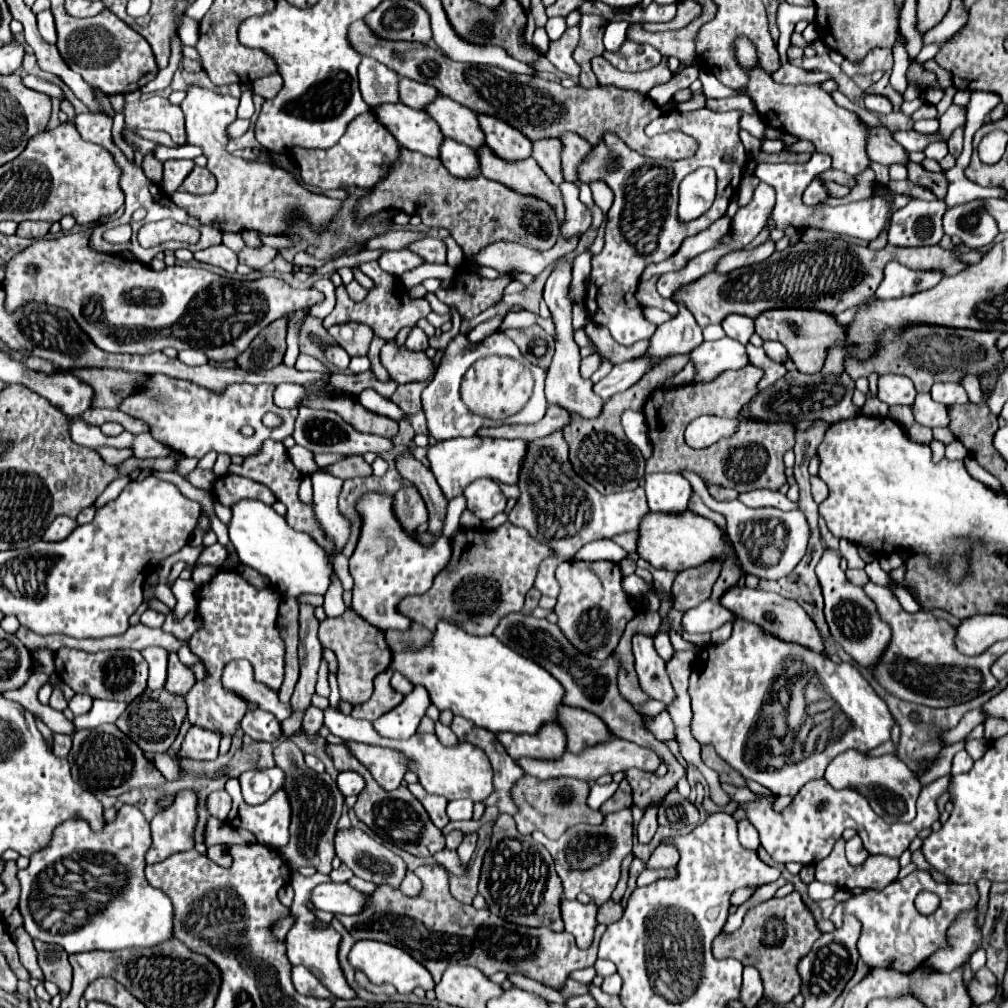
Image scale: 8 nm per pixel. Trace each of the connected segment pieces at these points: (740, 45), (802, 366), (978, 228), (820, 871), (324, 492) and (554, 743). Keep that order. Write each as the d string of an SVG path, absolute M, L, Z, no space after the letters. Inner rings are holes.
M746 38L736 40L736 58L742 66L750 70L750 82L746 86L748 96L754 100L756 110L762 116L764 124L788 132L796 138L810 140L816 146L816 152L828 154L832 158L834 170L842 170L848 176L856 176L864 168L868 168L870 160L866 156L866 130L862 126L862 120L854 112L836 106L830 94L824 92L818 84L806 86L776 84L768 72L756 68L756 52L752 42L748 42Z
M776 308L776 310L764 310L754 318L756 322L756 334L762 340L778 340L786 346L790 352L790 358L798 366L798 372L804 374L816 374L822 370L828 350L836 344L842 344L846 350L852 350L852 344L848 342L848 324L840 324L836 316L824 312L824 310L808 310L808 308Z
M978 200L950 208L944 214L942 226L944 226L944 234L948 234L950 238L958 236L962 244L966 244L972 250L980 250L988 246L998 234L998 226L994 218L988 212L984 212Z
M840 838L834 844L834 850L828 858L816 864L816 880L824 884L834 884L842 890L852 888L870 888L880 890L896 880L898 860L888 856L870 856L864 864L852 866L844 856L844 840Z
M318 470L316 474L312 474L312 486L314 486L316 518L322 526L322 530L328 536L332 536L336 550L340 552L348 540L348 534L350 534L350 524L338 512L338 494L342 488L342 480L328 474L328 472Z
M546 724L540 734L498 734L506 752L514 758L534 760L560 760L566 752L566 734L560 724Z

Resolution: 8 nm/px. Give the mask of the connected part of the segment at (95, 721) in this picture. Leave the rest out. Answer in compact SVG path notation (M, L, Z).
M94 700L92 710L88 714L78 716L78 728L96 728L106 722L116 722L116 718L124 712L126 702L114 702L114 700Z

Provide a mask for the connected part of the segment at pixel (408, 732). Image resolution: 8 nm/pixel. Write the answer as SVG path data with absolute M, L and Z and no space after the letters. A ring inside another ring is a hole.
M414 686L414 690L408 696L404 696L400 706L396 706L388 714L380 716L372 724L378 730L378 734L382 734L386 738L408 740L416 732L416 728L430 704L432 702L430 702L424 686Z

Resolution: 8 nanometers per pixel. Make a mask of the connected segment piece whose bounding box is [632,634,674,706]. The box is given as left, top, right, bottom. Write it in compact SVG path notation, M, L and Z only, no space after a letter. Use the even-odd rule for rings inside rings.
M634 634L632 636L632 652L636 658L636 672L638 672L642 690L650 698L662 700L668 706L674 700L674 690L672 690L668 674L666 674L666 664L654 648L652 636Z

